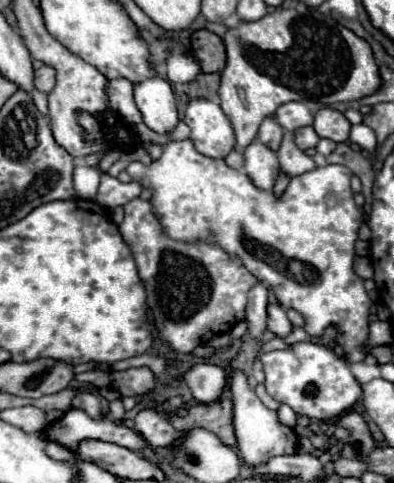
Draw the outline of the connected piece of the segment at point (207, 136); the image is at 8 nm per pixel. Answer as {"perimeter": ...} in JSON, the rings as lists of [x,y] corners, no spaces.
{"perimeter":[[[195,98],[189,102],[183,120],[191,128],[189,140],[197,152],[209,158],[225,158],[231,150],[235,150],[233,126],[221,112],[219,104]]]}

